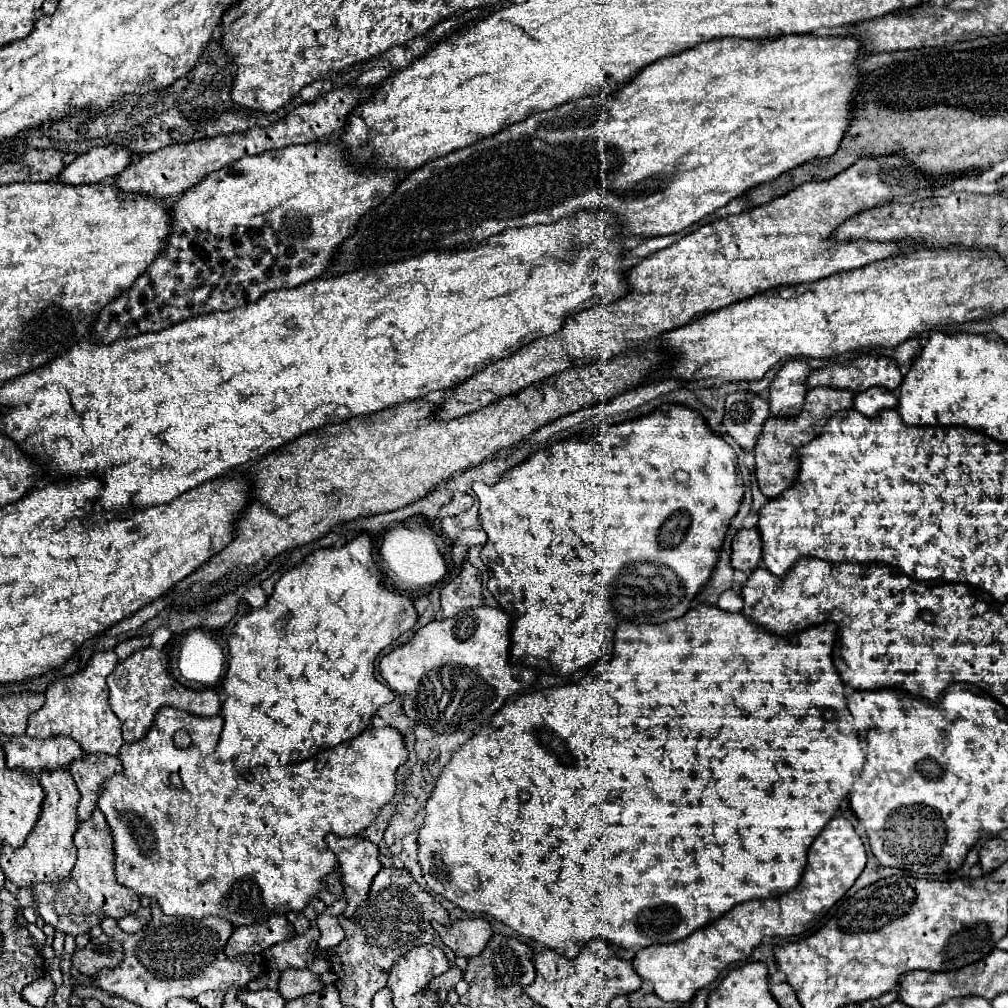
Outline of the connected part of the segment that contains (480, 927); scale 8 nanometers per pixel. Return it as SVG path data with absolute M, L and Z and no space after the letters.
M484 918L456 920L448 928L434 922L434 930L456 956L464 958L478 956L486 948L486 942L492 938L492 926Z

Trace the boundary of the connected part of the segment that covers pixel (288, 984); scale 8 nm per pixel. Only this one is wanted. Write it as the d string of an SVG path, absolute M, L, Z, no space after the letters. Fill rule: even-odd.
M284 970L280 976L280 984L278 984L278 992L286 998L286 1000L294 1000L312 992L318 992L324 988L324 982L320 976L312 974L310 970Z

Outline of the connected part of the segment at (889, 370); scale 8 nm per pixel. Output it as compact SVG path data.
M858 356L845 364L830 363L822 370L814 370L806 386L830 386L852 390L854 394L872 386L884 386L896 390L902 384L898 364L888 356Z

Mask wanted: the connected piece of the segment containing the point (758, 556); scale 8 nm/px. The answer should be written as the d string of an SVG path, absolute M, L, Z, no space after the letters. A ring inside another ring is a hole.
M742 528L732 540L732 566L750 574L760 566L762 560L762 540L756 528Z

